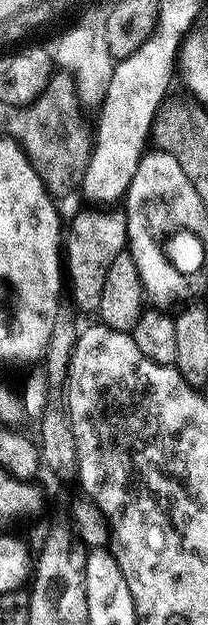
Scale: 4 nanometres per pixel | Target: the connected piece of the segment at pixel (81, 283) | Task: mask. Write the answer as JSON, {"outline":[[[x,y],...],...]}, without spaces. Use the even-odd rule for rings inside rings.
{"outline":[[[93,210],[97,212],[81,212],[79,213],[71,222],[71,226],[67,228],[66,234],[65,234],[65,241],[63,244],[63,252],[65,255],[65,266],[67,269],[67,274],[68,274],[68,285],[69,282],[71,284],[71,296],[73,298],[74,304],[83,312],[91,312],[91,314],[97,312],[97,308],[99,306],[99,301],[103,296],[103,285],[105,281],[107,280],[107,273],[109,269],[111,268],[111,265],[113,262],[115,262],[115,258],[119,256],[121,252],[123,252],[126,249],[126,246],[128,245],[128,236],[126,234],[126,224],[124,222],[124,217],[120,214],[103,214],[101,210]]]}

